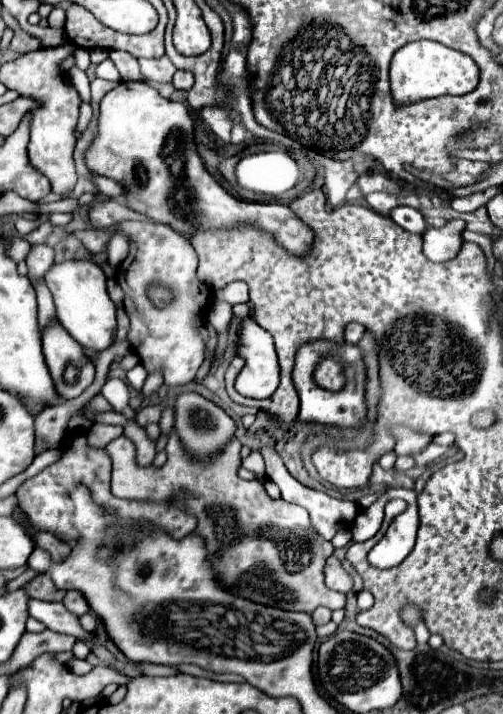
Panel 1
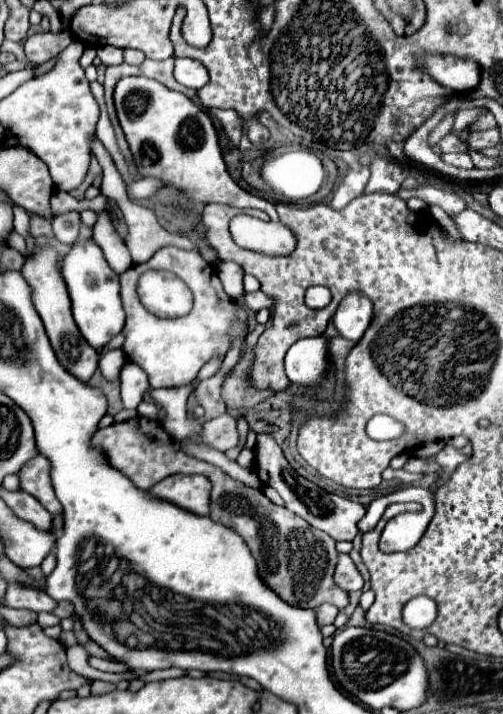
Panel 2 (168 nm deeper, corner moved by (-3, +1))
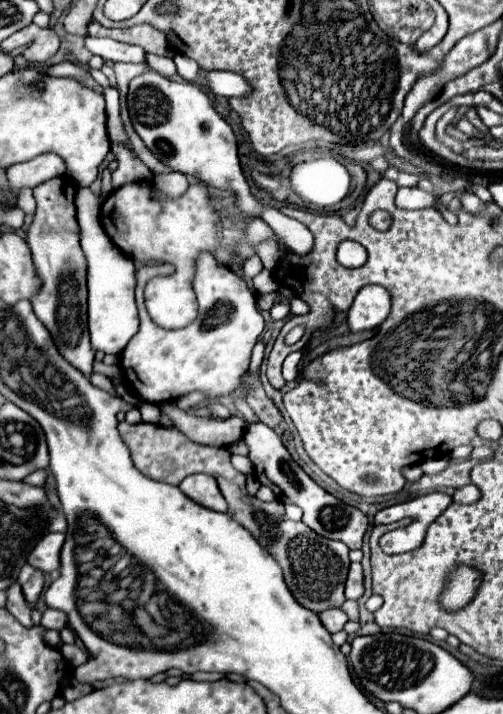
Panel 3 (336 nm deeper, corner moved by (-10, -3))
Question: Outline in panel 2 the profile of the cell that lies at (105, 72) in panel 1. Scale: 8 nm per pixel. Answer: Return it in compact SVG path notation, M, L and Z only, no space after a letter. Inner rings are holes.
M105 46L105 48L99 48L99 58L105 66L117 66L123 62L123 52L119 48Z

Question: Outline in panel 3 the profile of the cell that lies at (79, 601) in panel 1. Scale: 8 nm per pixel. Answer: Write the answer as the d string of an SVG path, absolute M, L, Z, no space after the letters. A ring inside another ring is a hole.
M46 610L42 614L42 622L40 622L44 628L52 628L52 630L62 630L66 626L66 614L60 612L60 610Z

